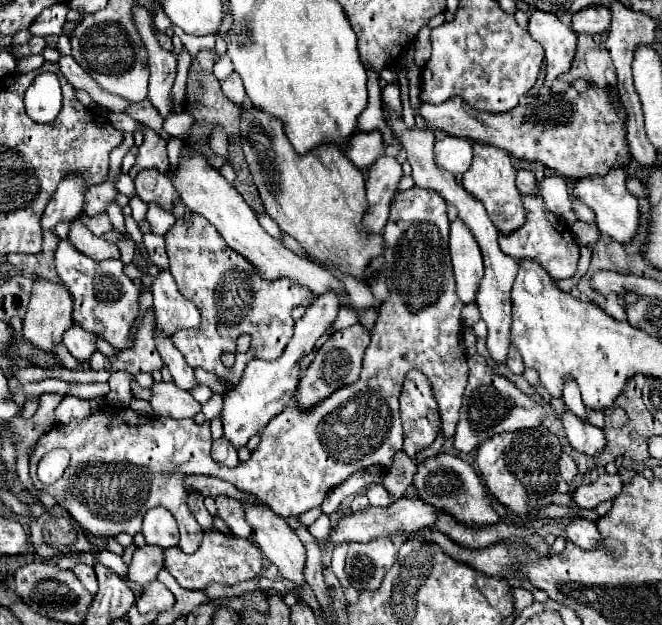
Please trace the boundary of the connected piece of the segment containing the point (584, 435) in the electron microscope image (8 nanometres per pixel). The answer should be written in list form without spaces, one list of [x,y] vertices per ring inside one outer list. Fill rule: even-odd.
[[[571,410],[563,412],[563,430],[565,436],[569,440],[569,444],[589,456],[595,456],[597,452],[601,452],[601,448],[605,446],[605,436],[603,430],[593,426],[589,420],[581,420],[577,418]]]

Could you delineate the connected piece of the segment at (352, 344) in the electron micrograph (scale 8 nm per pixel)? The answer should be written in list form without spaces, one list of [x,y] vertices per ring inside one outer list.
[[[353,324],[349,328],[343,328],[335,334],[331,334],[327,338],[327,342],[319,348],[315,360],[309,364],[309,368],[305,370],[303,378],[301,378],[301,384],[297,388],[297,402],[301,406],[307,406],[311,408],[317,400],[333,394],[337,388],[341,386],[347,386],[351,382],[355,382],[359,378],[359,372],[361,372],[361,362],[363,362],[363,354],[367,350],[371,342],[371,334],[367,328],[363,328],[361,324]]]

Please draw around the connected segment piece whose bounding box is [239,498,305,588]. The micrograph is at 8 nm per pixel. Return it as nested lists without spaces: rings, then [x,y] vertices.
[[[255,498],[253,502],[249,502],[249,500],[239,500],[239,502],[241,502],[241,506],[245,508],[245,518],[247,518],[247,522],[253,526],[253,540],[255,540],[255,544],[263,550],[265,558],[267,558],[269,562],[273,562],[287,580],[291,580],[297,588],[301,588],[301,586],[303,586],[303,572],[301,572],[301,570],[303,570],[303,566],[305,566],[305,546],[301,544],[301,540],[297,540],[297,534],[293,532],[293,528],[287,524],[287,520],[285,520],[283,516],[275,514],[275,512],[273,512],[263,500],[259,500],[259,498]]]

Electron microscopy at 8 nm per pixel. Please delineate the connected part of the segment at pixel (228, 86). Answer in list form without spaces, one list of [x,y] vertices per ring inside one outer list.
[[[233,72],[229,78],[225,78],[221,82],[221,88],[223,88],[223,94],[231,100],[231,102],[245,102],[245,88],[241,84],[241,78]]]

